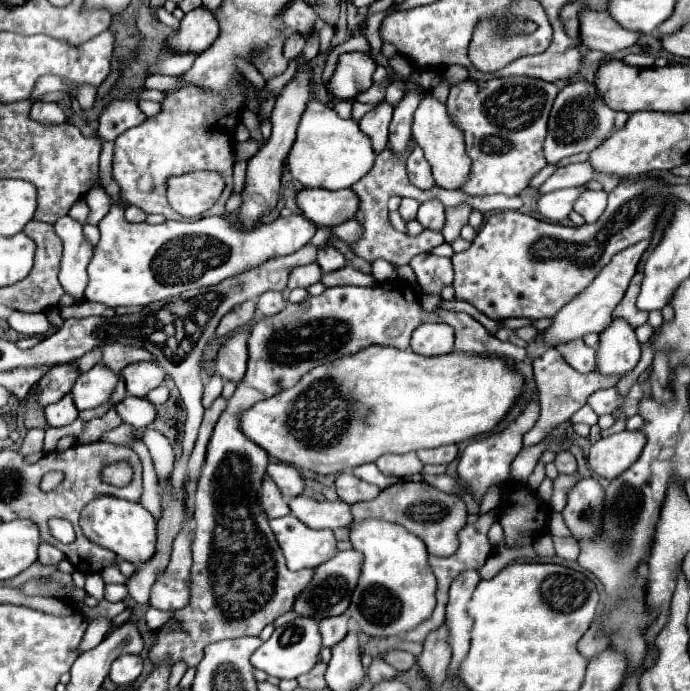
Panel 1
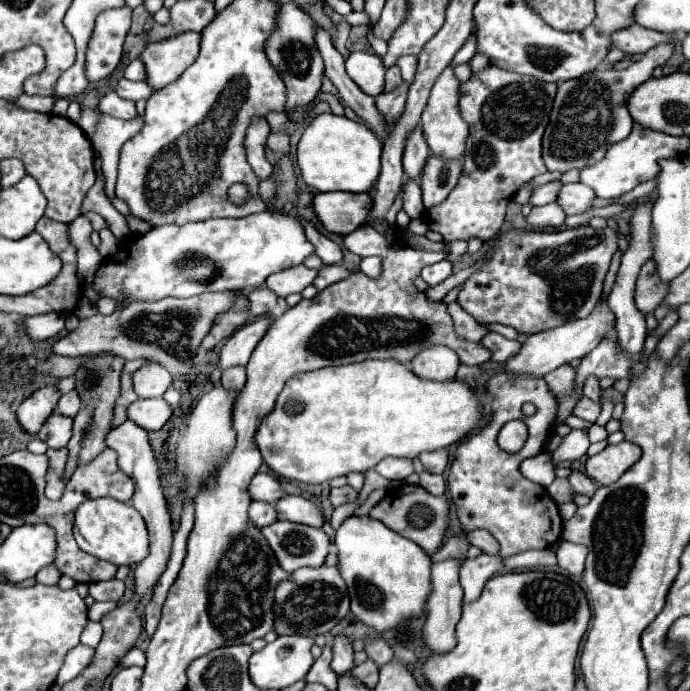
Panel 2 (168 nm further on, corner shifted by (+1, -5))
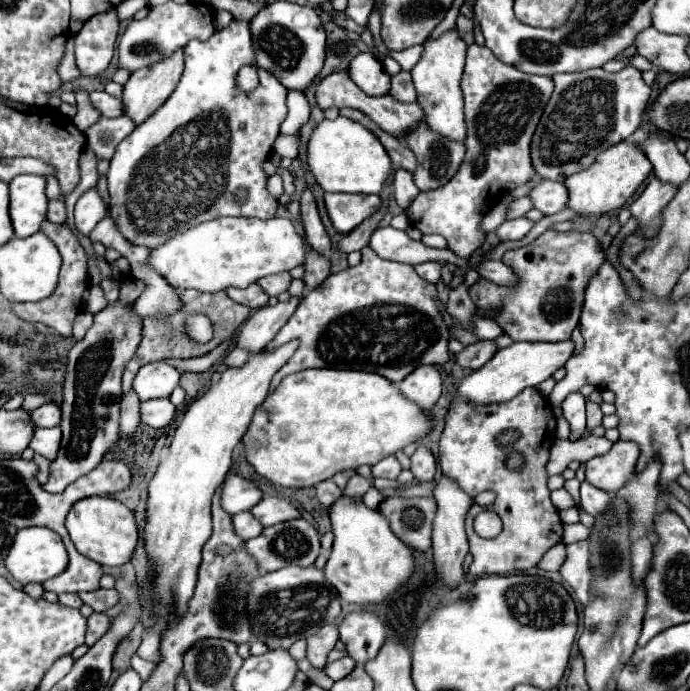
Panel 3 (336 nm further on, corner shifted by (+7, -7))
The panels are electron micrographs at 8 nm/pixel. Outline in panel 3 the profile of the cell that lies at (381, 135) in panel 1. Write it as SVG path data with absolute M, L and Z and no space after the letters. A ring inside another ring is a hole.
M399 71L395 77L391 77L391 89L389 95L399 103L413 103L415 101L415 87L409 71Z

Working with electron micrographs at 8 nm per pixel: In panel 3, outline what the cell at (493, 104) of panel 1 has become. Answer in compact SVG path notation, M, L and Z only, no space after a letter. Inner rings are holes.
M473 43L467 49L467 61L465 61L461 89L463 89L463 97L465 97L465 123L467 123L465 159L459 167L457 175L445 187L441 187L437 191L419 193L417 199L409 205L409 209L405 213L411 221L411 225L417 227L421 233L443 235L453 253L457 253L463 259L469 259L485 243L487 233L481 229L481 221L499 203L505 183L527 183L535 177L529 145L531 145L535 127L543 115L545 103L549 101L549 97L553 93L553 81L549 77L537 77L537 75L517 71L515 67L505 65L497 57L493 57L493 53L487 47L479 47Z

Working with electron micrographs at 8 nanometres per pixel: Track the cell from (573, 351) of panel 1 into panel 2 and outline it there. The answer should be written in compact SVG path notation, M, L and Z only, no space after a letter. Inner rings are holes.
M589 377L585 381L585 387L583 387L583 395L595 403L601 401L601 387L599 387L599 381L595 377Z

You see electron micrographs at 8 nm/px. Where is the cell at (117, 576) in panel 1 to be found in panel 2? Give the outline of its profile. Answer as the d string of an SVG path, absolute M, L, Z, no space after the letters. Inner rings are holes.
M117 579L89 585L89 595L95 601L115 601L115 603L119 603L123 593L125 593L125 585L123 585L123 581L117 581Z

